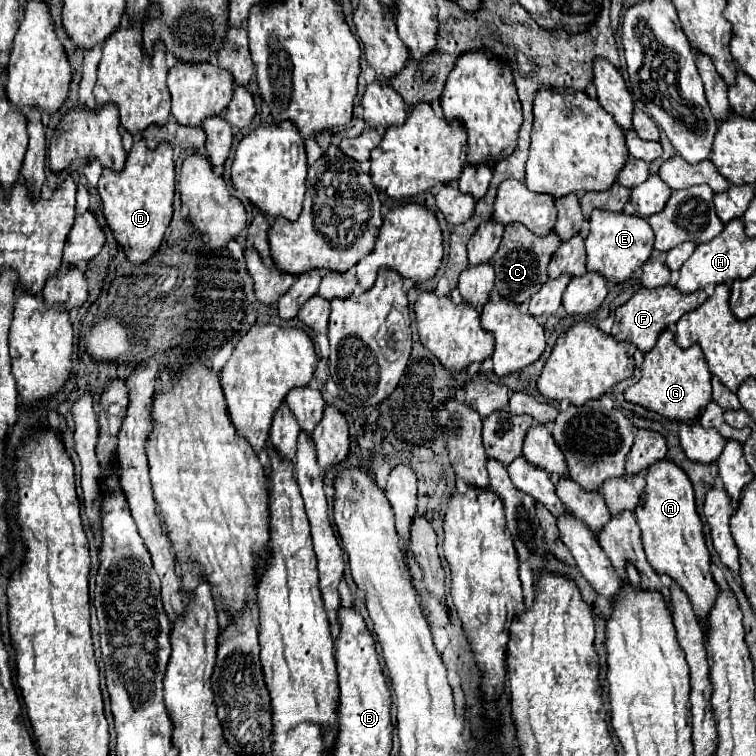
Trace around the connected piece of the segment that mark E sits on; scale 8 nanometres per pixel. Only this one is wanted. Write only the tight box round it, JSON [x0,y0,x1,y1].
[586,209,654,283]

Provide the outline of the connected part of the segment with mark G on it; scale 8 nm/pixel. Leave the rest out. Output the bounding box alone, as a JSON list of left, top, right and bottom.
[624,329,712,423]

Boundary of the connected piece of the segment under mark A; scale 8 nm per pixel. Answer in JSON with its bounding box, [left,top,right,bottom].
[636,459,718,623]

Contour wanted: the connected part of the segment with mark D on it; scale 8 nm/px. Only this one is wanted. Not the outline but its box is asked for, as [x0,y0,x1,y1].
[98,139,174,265]

